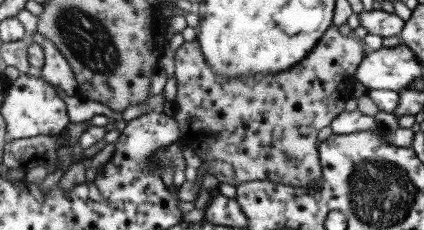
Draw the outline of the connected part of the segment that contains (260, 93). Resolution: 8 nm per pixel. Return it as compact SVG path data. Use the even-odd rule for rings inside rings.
M331 25L313 49L290 69L277 73L256 73L249 77L226 77L218 75L204 62L199 42L194 39L183 42L174 53L174 78L176 94L174 120L179 126L180 144L190 147L192 152L207 162L203 172L213 175L218 183L237 187L245 181L270 181L294 188L311 187L315 182L320 188L321 166L317 155L318 141L315 136L321 127L330 125L331 120L343 111L343 103L351 97L353 75L361 61L361 51L365 44L354 39L352 31L346 36L339 34L337 27ZM199 132L197 142L192 145L187 133Z

